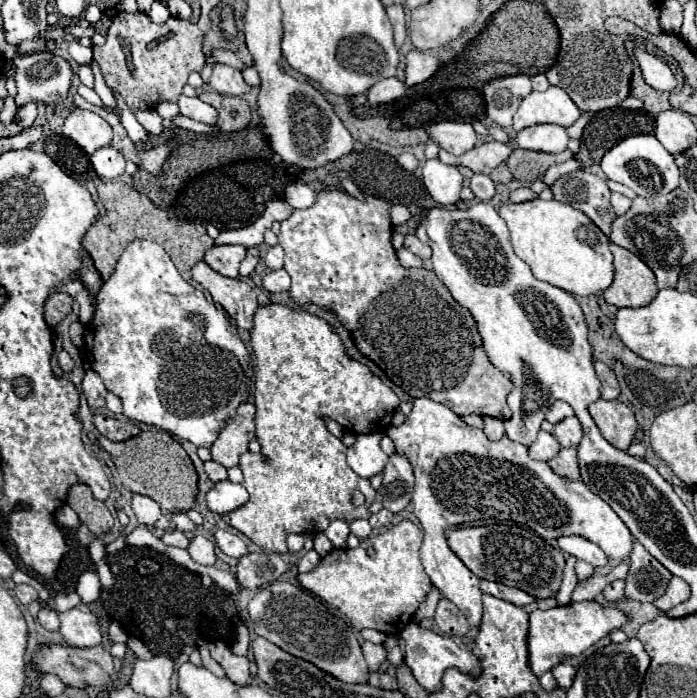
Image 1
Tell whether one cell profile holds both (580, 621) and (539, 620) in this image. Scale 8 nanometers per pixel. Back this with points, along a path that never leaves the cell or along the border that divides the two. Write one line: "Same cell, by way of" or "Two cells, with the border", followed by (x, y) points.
Same cell, by way of (556, 613)

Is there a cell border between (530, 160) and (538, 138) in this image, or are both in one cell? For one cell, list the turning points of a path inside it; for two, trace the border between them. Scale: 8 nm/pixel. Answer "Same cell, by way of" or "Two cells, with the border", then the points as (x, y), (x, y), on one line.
Two cells, with the border (514, 146), (518, 146), (520, 147), (520, 149), (527, 149), (530, 151), (541, 151), (545, 154), (558, 154), (564, 152), (567, 148)

